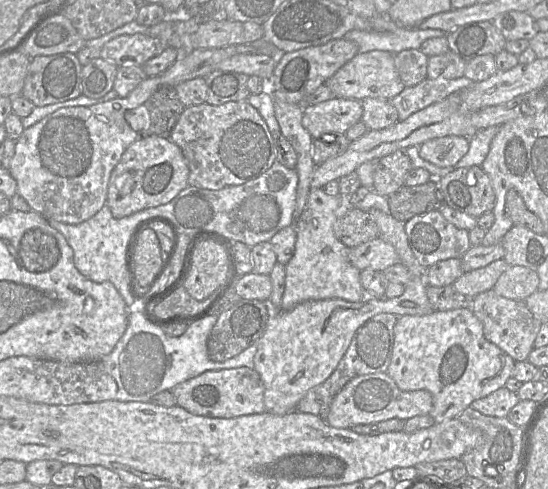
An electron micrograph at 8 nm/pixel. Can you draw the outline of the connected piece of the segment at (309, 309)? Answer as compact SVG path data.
M378 209L368 213L379 228L379 237L396 250L400 263L408 268L411 280L402 295L395 298L372 298L365 302L349 302L340 298L303 302L288 311L274 311L263 336L257 342L254 369L264 384L266 411L285 415L296 411L296 406L313 387L323 383L334 372L347 351L357 329L373 316L391 313L403 315L427 315L435 311L426 288L427 268L420 265L408 244L404 223Z

